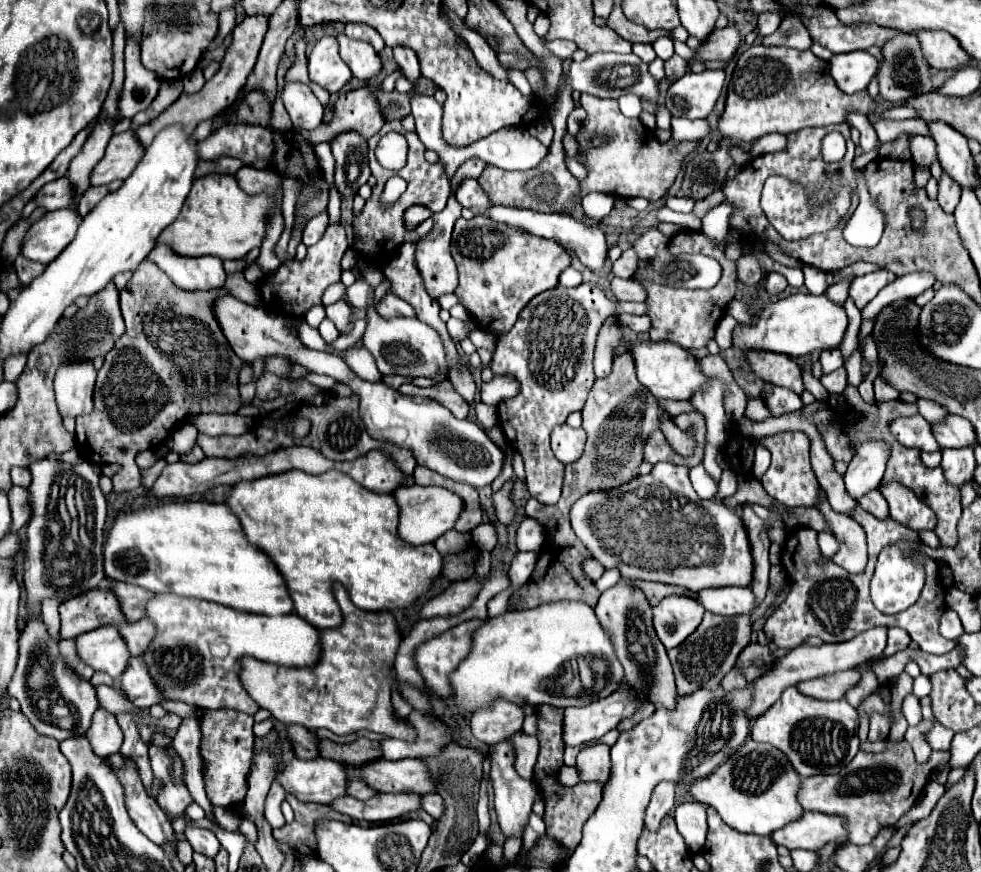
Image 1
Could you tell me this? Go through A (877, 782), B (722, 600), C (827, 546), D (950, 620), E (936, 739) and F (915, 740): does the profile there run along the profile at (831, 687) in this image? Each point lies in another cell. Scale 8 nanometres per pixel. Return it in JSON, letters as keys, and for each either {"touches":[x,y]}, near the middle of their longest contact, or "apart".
{"A":"apart","B":"apart","C":"apart","D":"apart","E":"apart","F":"apart"}

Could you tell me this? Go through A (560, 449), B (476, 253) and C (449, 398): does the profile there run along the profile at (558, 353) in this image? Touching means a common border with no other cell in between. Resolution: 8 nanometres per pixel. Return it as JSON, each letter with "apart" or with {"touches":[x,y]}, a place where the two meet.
{"A":{"touches":[550,444]},"B":{"touches":[524,307]},"C":"apart"}

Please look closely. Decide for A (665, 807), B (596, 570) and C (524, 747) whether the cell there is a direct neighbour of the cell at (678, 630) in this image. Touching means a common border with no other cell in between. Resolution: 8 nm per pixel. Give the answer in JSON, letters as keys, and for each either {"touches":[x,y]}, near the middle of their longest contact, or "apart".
{"A":"apart","B":"apart","C":"apart"}

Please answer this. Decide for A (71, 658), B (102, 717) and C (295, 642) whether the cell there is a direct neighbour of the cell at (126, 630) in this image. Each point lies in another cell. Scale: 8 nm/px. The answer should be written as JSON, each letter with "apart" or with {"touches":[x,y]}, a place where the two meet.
{"A":"apart","B":"apart","C":{"touches":[155,634]}}

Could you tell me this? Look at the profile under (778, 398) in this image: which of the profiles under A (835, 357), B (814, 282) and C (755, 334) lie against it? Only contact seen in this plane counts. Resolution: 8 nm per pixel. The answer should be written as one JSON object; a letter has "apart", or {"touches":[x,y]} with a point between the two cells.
{"A":"apart","B":"apart","C":"apart"}

